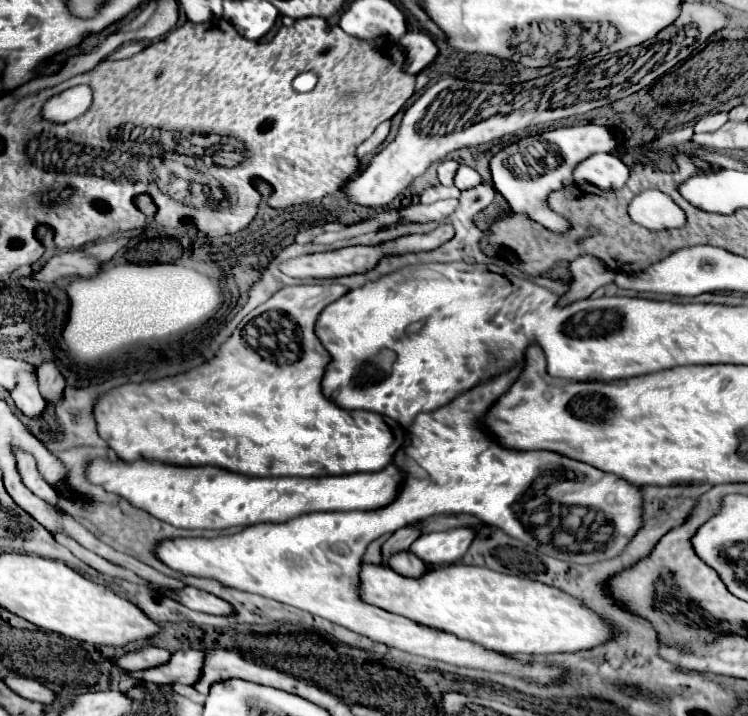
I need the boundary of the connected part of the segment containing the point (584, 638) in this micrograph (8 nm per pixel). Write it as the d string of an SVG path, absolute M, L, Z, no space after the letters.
M362 563L360 599L388 613L404 615L420 625L452 633L460 639L480 643L498 653L574 653L592 649L612 637L614 629L578 599L544 583L504 575L484 567L462 563L428 569L420 577L406 579L382 563Z

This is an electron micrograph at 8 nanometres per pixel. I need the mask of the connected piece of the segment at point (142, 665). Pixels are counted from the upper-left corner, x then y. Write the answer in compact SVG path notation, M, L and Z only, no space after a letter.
M142 645L136 651L130 651L122 657L112 659L114 665L136 671L136 669L148 669L148 667L156 667L162 665L170 659L170 653L162 647L154 647L154 645Z

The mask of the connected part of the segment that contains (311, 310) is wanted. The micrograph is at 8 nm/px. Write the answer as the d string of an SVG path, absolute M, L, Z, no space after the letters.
M342 285L280 289L242 319L210 361L176 377L142 381L140 405L136 383L104 393L94 405L98 435L124 461L144 457L174 465L216 465L250 477L382 471L400 449L404 431L378 413L344 411L320 391L328 353L316 341L314 323L320 311L346 291Z

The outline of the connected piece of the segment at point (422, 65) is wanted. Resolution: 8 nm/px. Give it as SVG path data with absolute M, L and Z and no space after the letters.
M406 33L400 39L400 45L406 51L406 65L404 71L418 75L422 69L426 69L436 57L438 57L438 47L432 37L426 33Z

